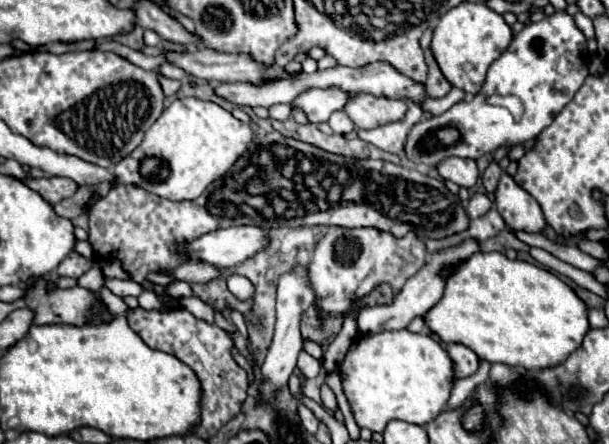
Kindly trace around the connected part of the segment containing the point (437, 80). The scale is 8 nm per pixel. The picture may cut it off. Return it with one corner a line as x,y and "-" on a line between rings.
429,49
425,51
425,61
427,61
427,67
429,67
429,77
427,77
427,81
425,81
427,95
433,97
433,99
445,97
445,95
449,93
451,85
449,85
449,81
443,77
443,73
439,71
439,67
437,67
437,63
435,63
435,59
433,59
433,55
431,55

